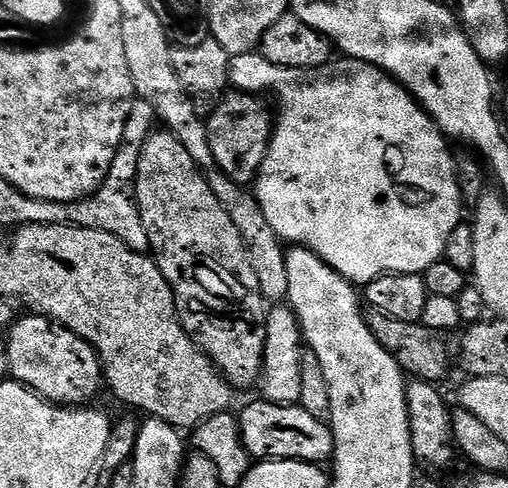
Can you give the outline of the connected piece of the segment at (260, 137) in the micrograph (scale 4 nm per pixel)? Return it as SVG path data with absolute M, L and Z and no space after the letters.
M231 89L222 95L217 106L206 118L208 128L208 138L212 144L212 154L217 169L227 174L238 186L249 187L258 177L258 169L262 166L262 161L266 158L266 153L270 150L270 139L274 136L275 119L272 117L272 110L262 103L263 99L257 94L247 94L245 90Z

